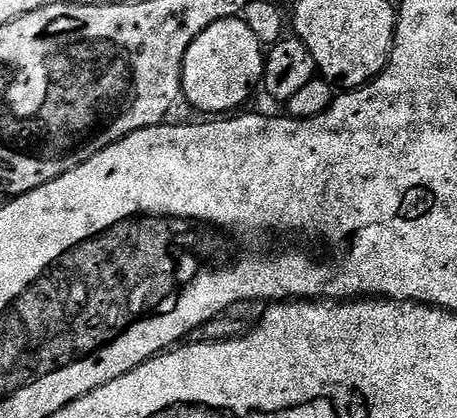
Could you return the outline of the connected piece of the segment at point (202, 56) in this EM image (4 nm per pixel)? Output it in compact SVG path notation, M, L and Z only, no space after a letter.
M241 17L217 21L202 31L185 53L182 98L199 111L212 111L215 117L234 112L239 109L234 107L241 106L260 86L264 58L264 44L253 37Z

